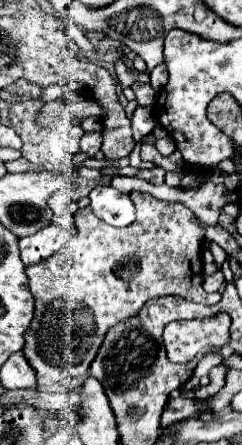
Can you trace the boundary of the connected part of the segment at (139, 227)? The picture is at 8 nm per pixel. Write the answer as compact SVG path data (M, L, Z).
M51 124L51 126L47 126L45 129L39 128L39 130L43 130L43 132L45 132L45 138L49 140L51 150L55 150L55 152L51 152L55 158L51 160L49 168L47 168L47 166L41 167L49 172L59 172L63 178L67 178L67 186L61 186L57 192L53 192L53 194L51 194L47 199L48 206L53 212L53 218L51 218L51 222L49 222L49 224L57 224L58 226L61 226L63 230L67 230L67 234L69 234L69 236L67 236L67 242L65 242L65 244L63 244L63 248L61 248L61 250L57 250L49 260L43 260L41 264L29 264L29 266L27 266L29 288L31 288L31 294L35 296L35 316L33 316L33 320L31 320L29 332L25 332L25 348L23 348L23 356L27 358L27 362L31 364L31 368L37 372L37 384L39 384L39 386L49 386L49 384L57 384L57 382L61 382L61 380L65 380L65 378L83 378L83 376L87 376L87 374L89 374L89 366L91 366L93 358L97 356L97 348L101 346L101 340L105 338L105 332L107 332L111 326L115 326L117 322L121 322L121 318L135 316L147 300L157 298L157 296L163 296L163 294L177 294L177 296L181 296L181 298L185 298L185 300L193 300L193 302L197 302L197 304L217 304L217 302L221 300L221 294L219 294L219 292L215 292L215 294L207 294L207 292L203 290L203 260L201 260L203 230L201 230L201 226L195 222L195 214L193 214L187 206L183 206L181 202L163 202L163 200L157 200L157 198L153 198L153 196L149 196L149 194L143 194L143 192L131 192L131 198L135 198L137 220L135 220L131 226L127 226L127 228L113 228L113 226L109 226L109 224L101 222L101 220L91 212L91 208L79 208L78 200L81 195L77 195L79 194L77 192L77 187L80 187L79 190L83 188L85 193L88 189L89 193L91 188L93 189L99 184L109 184L112 176L103 176L99 180L86 180L78 175L77 170L82 167L83 164L75 166L69 158L71 157L71 144L80 143L81 137L84 134L81 126L78 124L77 126L71 126L70 128L65 129L65 126L55 126L54 124Z

